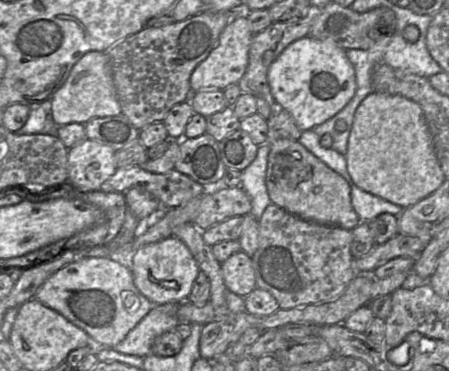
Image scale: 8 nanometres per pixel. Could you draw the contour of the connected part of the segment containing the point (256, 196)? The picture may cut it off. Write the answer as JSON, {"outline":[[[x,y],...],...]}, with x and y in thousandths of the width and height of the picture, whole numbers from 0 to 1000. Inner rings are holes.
{"outline":[[[597,385],[575,394],[575,407],[561,439],[537,469],[537,504],[559,544],[559,571],[577,593],[592,558],[604,547],[592,501],[592,461],[601,396]]]}

